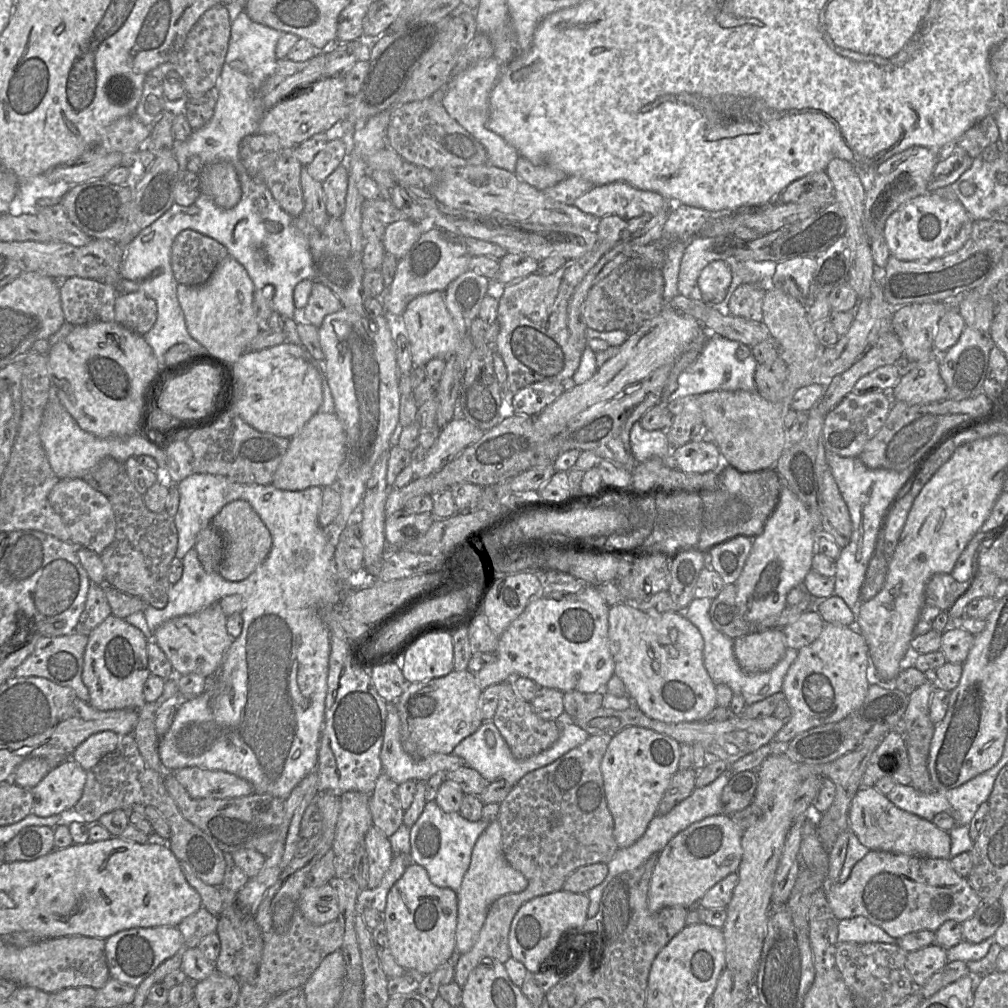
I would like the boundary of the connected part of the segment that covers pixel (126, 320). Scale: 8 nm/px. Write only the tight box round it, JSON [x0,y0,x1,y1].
[114,291,157,336]

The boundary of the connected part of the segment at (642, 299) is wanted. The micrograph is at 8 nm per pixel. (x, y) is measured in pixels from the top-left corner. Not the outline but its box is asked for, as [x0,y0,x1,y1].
[582,263,664,332]

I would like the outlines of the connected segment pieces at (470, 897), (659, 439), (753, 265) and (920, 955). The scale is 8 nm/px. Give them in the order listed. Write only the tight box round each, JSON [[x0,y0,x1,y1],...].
[[456,821,527,955],[629,421,670,465],[729,261,777,295],[906,944,947,987]]

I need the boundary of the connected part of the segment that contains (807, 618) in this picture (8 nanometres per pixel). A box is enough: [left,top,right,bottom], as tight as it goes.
[782,609,824,650]

